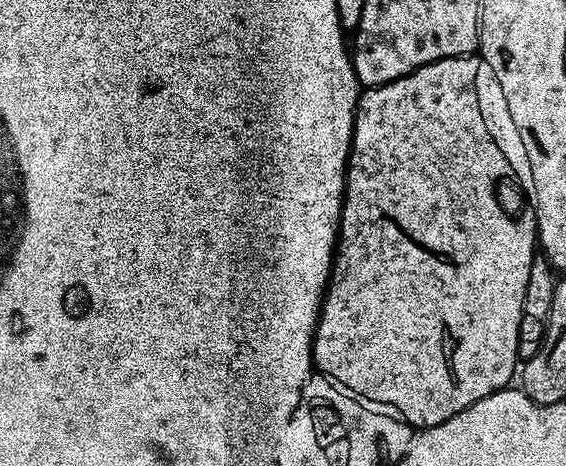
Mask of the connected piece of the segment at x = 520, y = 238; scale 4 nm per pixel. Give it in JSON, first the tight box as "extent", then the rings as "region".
{"extent":[312,54,538,427],"region":[[[471,54],[471,55],[455,55],[455,56],[454,56],[454,57],[450,57],[450,58],[449,58],[449,59],[436,59],[436,60],[435,60],[435,61],[433,61],[433,62],[432,62],[432,63],[427,63],[427,64],[426,64],[426,65],[422,65],[422,66],[421,66],[421,67],[420,67],[420,68],[419,68],[419,69],[418,69],[418,70],[417,70],[417,71],[412,71],[412,72],[410,72],[410,73],[409,73],[409,75],[404,75],[404,76],[403,76],[403,77],[401,77],[401,79],[395,79],[395,80],[394,80],[394,82],[393,82],[393,83],[383,83],[383,84],[382,84],[382,86],[381,86],[381,87],[369,87],[369,88],[367,88],[367,89],[364,89],[364,90],[361,90],[361,93],[360,93],[360,100],[358,100],[358,102],[357,102],[357,103],[356,103],[356,120],[355,120],[355,121],[354,121],[354,129],[353,129],[353,130],[352,130],[352,151],[351,151],[351,152],[350,152],[350,154],[349,154],[349,155],[348,155],[348,170],[347,170],[347,171],[345,171],[345,172],[344,172],[344,203],[343,203],[343,205],[342,205],[342,206],[341,206],[341,207],[340,207],[340,230],[339,230],[339,232],[338,232],[338,234],[337,234],[337,236],[336,236],[336,246],[335,246],[335,248],[334,248],[334,258],[333,258],[333,260],[332,260],[332,269],[331,269],[331,272],[330,272],[330,274],[329,274],[329,276],[328,276],[328,288],[327,288],[327,289],[326,289],[326,290],[325,290],[325,291],[324,291],[324,302],[323,302],[323,303],[321,303],[321,305],[320,305],[320,319],[319,319],[319,320],[318,320],[318,321],[317,321],[317,322],[316,322],[316,333],[315,333],[315,335],[313,335],[313,337],[312,337],[312,362],[313,362],[313,364],[314,364],[314,367],[315,367],[315,370],[316,370],[316,371],[317,371],[317,372],[319,372],[319,374],[321,374],[321,375],[323,375],[323,376],[325,376],[325,377],[327,377],[327,378],[329,378],[329,379],[331,379],[331,380],[332,380],[332,382],[333,382],[333,383],[339,383],[339,384],[340,384],[340,386],[342,386],[342,387],[345,387],[345,388],[346,388],[346,390],[348,390],[348,391],[350,391],[350,392],[351,392],[351,391],[353,391],[353,390],[354,390],[354,389],[363,389],[363,390],[364,390],[364,393],[365,393],[365,394],[367,394],[367,395],[372,395],[372,396],[374,396],[374,397],[382,397],[382,398],[383,398],[383,399],[384,399],[384,406],[385,406],[385,408],[388,408],[388,409],[391,409],[391,410],[392,410],[392,411],[393,411],[393,412],[395,412],[395,414],[397,414],[397,415],[399,415],[399,416],[400,416],[400,418],[401,418],[401,419],[403,419],[403,420],[404,420],[404,422],[405,422],[405,423],[411,423],[411,424],[413,424],[413,425],[419,425],[419,423],[424,423],[424,424],[420,424],[420,425],[431,425],[431,426],[433,426],[433,427],[437,427],[437,426],[438,426],[438,425],[442,425],[442,421],[450,421],[450,417],[454,417],[454,416],[455,416],[455,415],[457,415],[457,414],[458,414],[458,413],[462,413],[462,412],[463,412],[463,411],[464,411],[464,410],[466,410],[466,409],[467,409],[467,407],[469,407],[469,406],[470,406],[470,405],[474,405],[474,404],[475,404],[475,403],[477,403],[477,402],[478,402],[478,401],[482,401],[482,397],[490,397],[490,396],[491,396],[491,395],[493,395],[493,394],[494,394],[494,393],[495,393],[495,392],[496,392],[496,391],[502,391],[502,390],[505,390],[505,388],[507,388],[507,387],[508,387],[508,386],[509,386],[509,384],[511,384],[511,383],[508,383],[508,382],[510,382],[510,381],[511,381],[511,379],[512,379],[512,382],[513,382],[513,379],[514,379],[514,376],[515,376],[515,375],[516,375],[516,374],[517,374],[517,371],[518,371],[518,345],[519,345],[519,344],[520,344],[520,341],[521,341],[521,338],[522,338],[522,332],[520,332],[520,323],[521,323],[521,324],[523,324],[523,323],[524,323],[524,322],[525,322],[525,318],[524,318],[524,298],[525,298],[525,297],[526,297],[526,281],[530,281],[530,265],[531,265],[531,264],[532,264],[532,260],[533,260],[533,259],[535,259],[535,258],[537,258],[537,255],[538,255],[538,240],[537,240],[537,237],[536,237],[536,190],[535,190],[535,189],[534,189],[534,177],[533,177],[533,176],[532,176],[532,173],[531,173],[531,171],[530,171],[530,157],[528,157],[528,156],[527,156],[527,155],[526,155],[526,149],[525,149],[525,148],[524,148],[524,146],[523,146],[523,145],[522,145],[522,137],[521,137],[521,136],[520,136],[520,135],[519,135],[519,131],[518,131],[518,129],[517,129],[517,128],[516,128],[516,127],[513,127],[513,126],[511,126],[511,125],[505,125],[505,127],[504,127],[504,128],[502,128],[502,129],[501,129],[501,131],[495,131],[495,129],[494,129],[494,128],[492,128],[492,127],[488,127],[488,123],[487,123],[487,121],[486,121],[486,120],[484,120],[484,111],[483,111],[483,109],[482,109],[482,108],[480,108],[480,91],[479,91],[479,89],[478,89],[478,88],[476,88],[476,82],[478,82],[478,81],[479,81],[479,79],[480,79],[480,67],[481,67],[481,71],[482,71],[482,63],[481,63],[481,60],[480,60],[480,59],[479,59],[479,58],[477,58],[477,56],[476,56],[476,55],[475,55],[475,54]]]}

